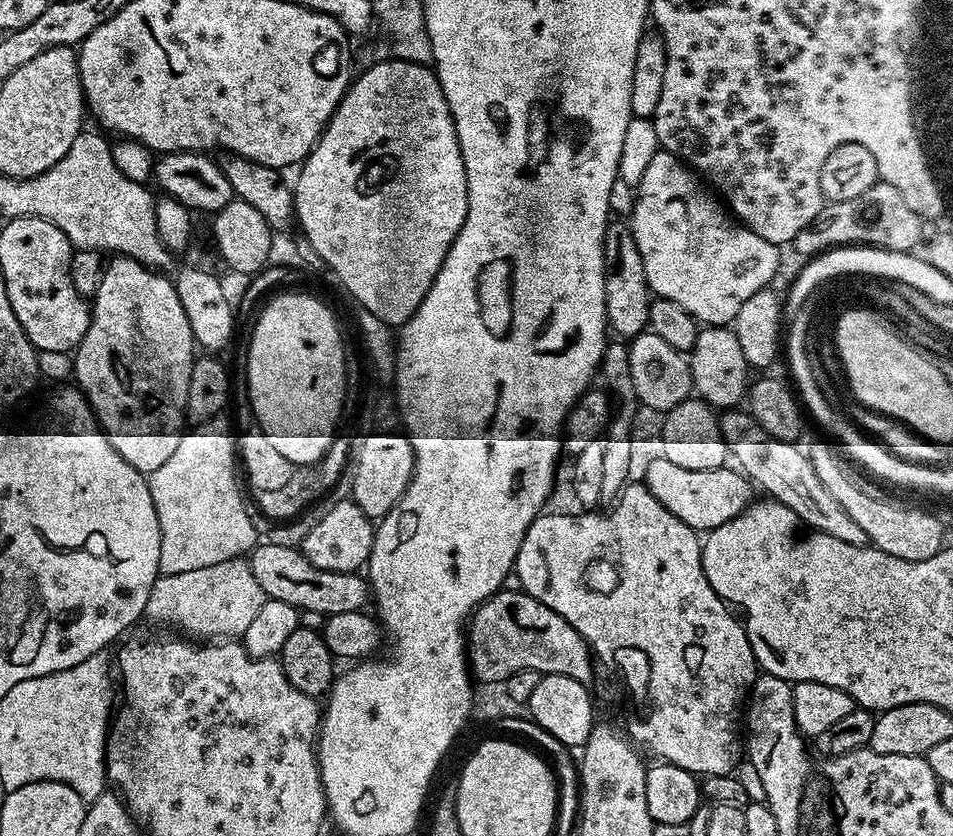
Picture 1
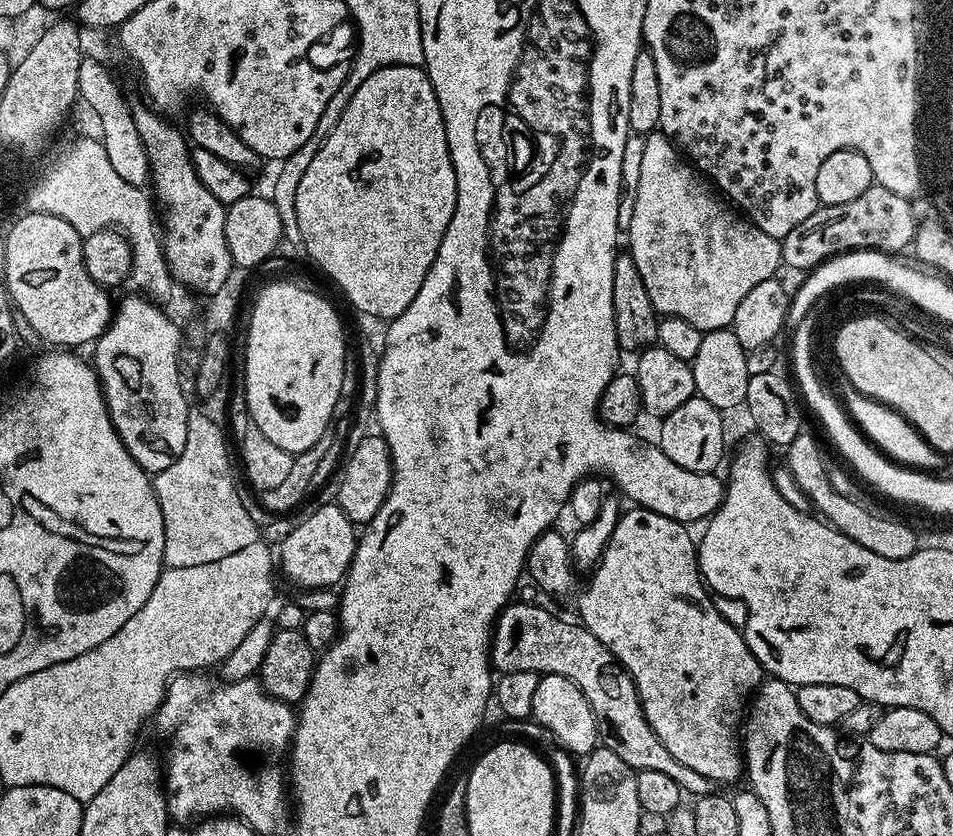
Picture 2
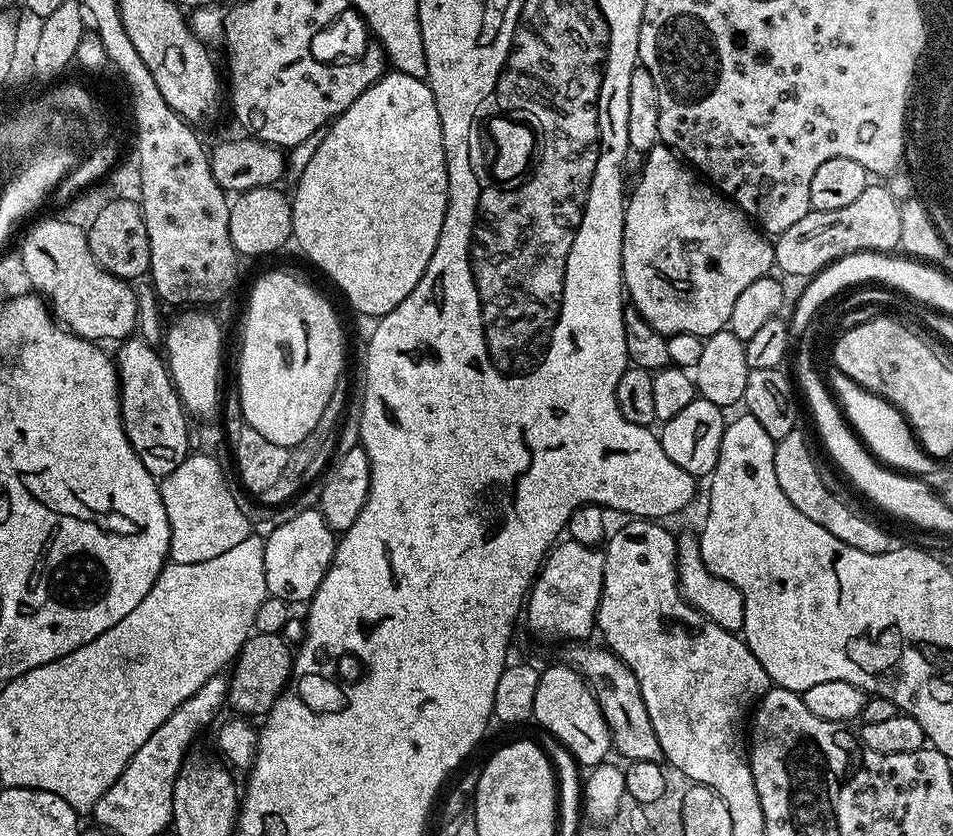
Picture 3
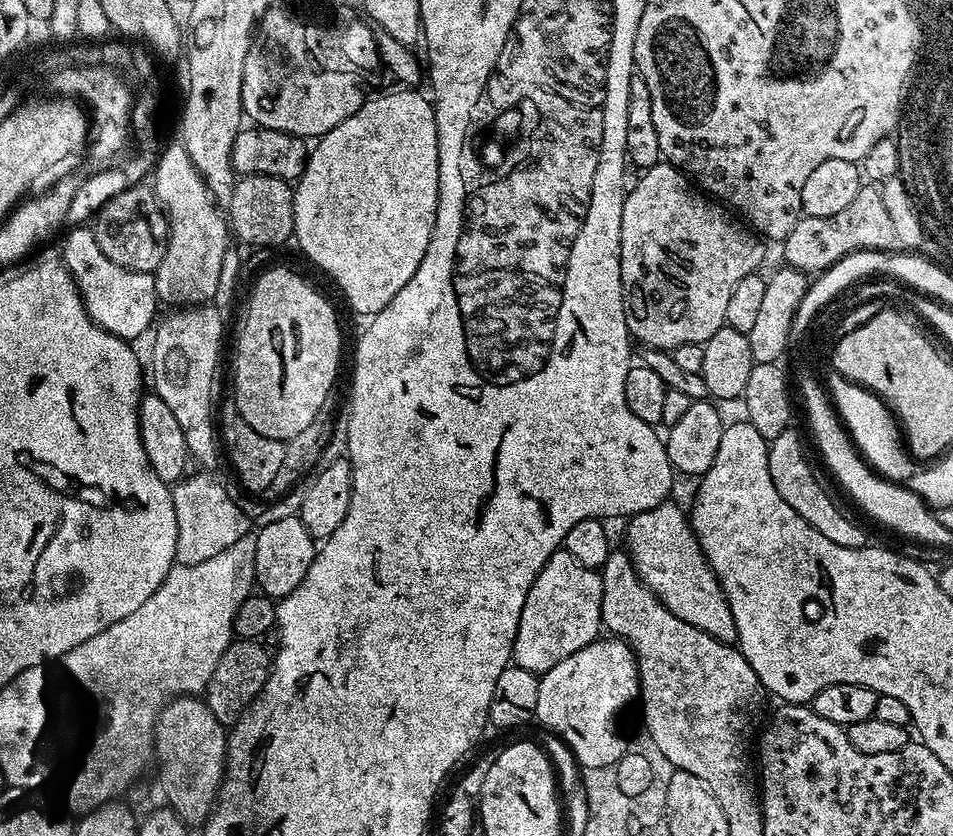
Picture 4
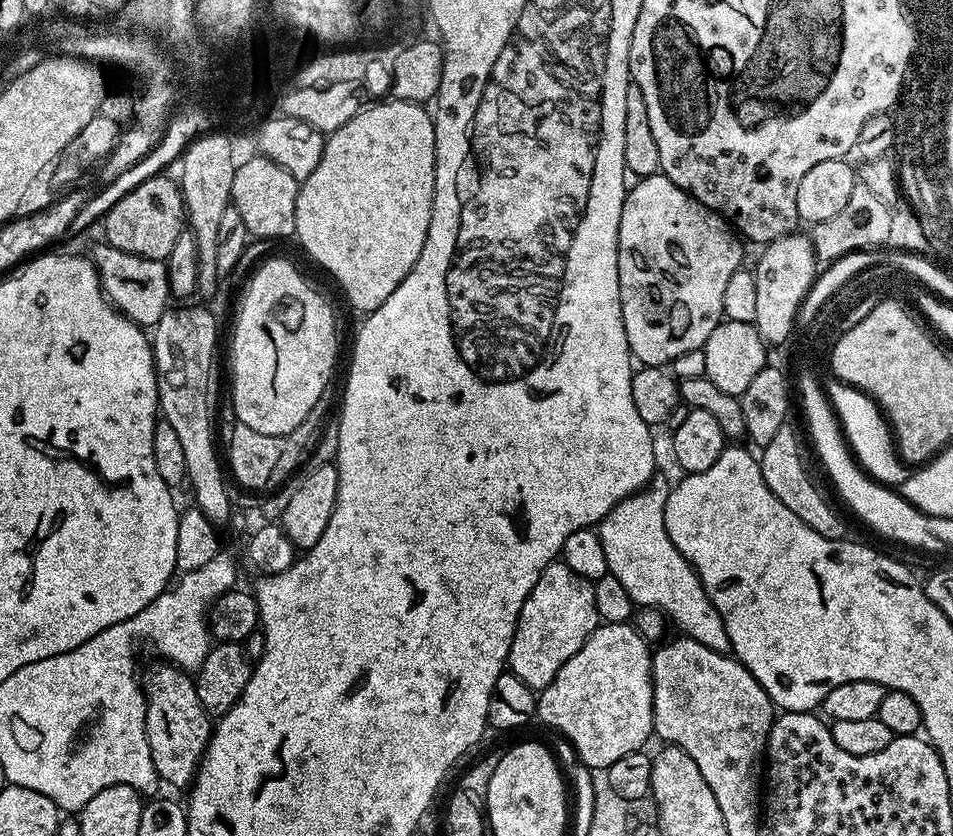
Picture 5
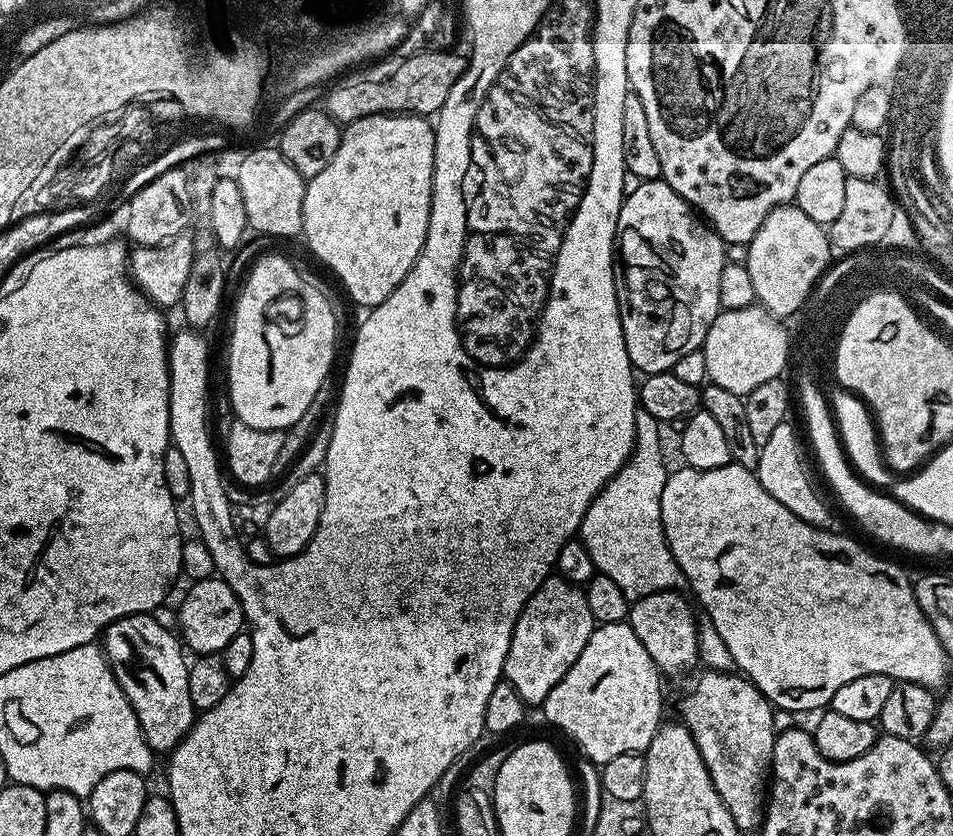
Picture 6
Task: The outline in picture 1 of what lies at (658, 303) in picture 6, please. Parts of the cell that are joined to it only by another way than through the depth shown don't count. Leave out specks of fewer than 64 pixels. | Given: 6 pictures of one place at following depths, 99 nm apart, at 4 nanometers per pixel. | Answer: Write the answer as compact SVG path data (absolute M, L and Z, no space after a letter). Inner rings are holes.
M659 150L646 166L639 187L635 189L630 227L638 254L642 254L646 282L653 297L678 302L682 310L689 312L704 326L731 325L742 305L758 294L758 290L769 287L780 268L781 249L766 242L766 238L758 238L758 234L733 218L729 209L705 187L701 177L672 152Z

